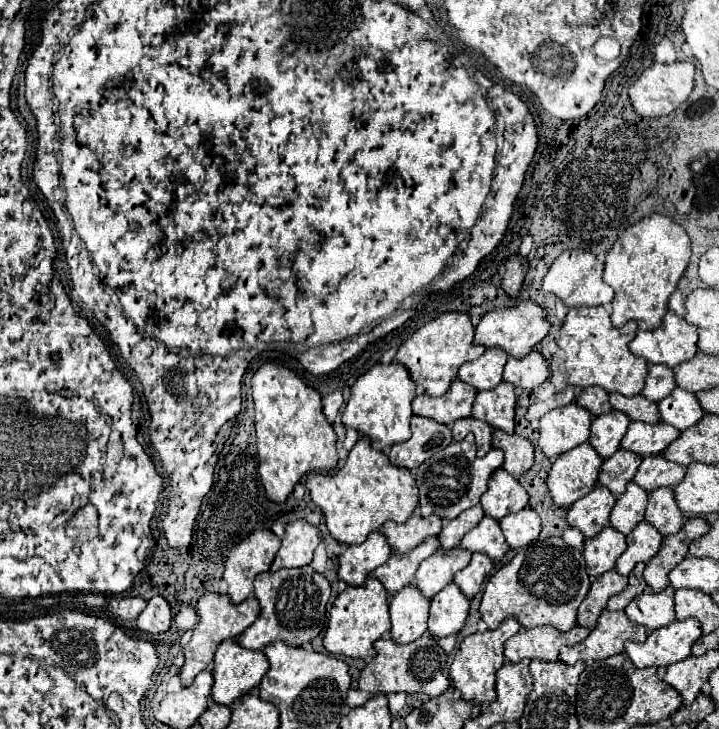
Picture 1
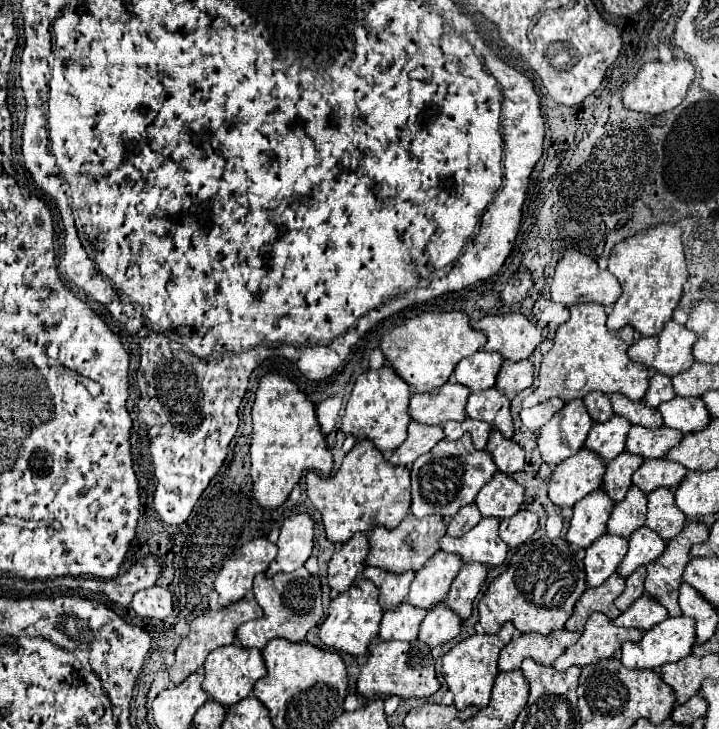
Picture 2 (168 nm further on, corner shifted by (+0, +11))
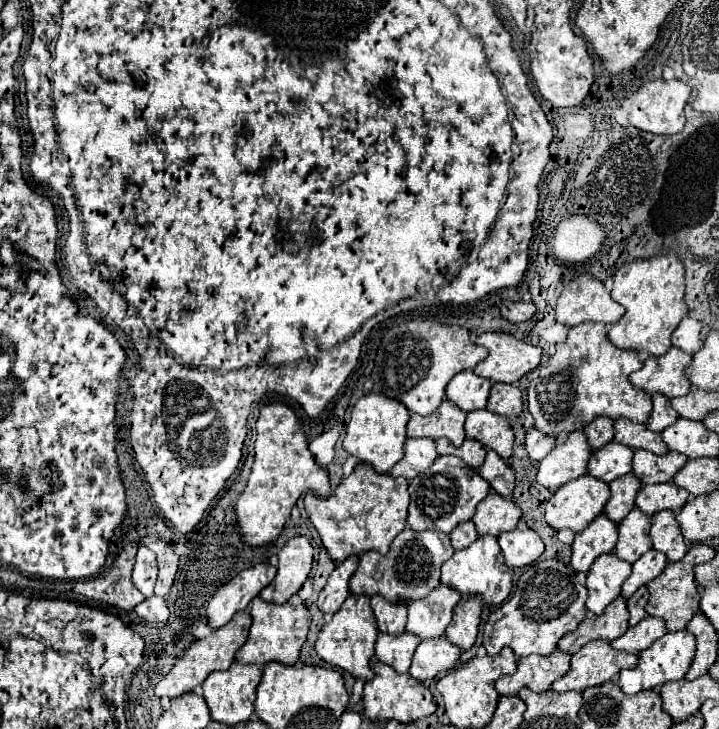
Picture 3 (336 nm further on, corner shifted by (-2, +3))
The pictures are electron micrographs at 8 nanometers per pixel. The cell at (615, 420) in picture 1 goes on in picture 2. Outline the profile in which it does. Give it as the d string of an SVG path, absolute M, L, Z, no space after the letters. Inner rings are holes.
M614 415L606 423L594 423L586 439L586 449L594 451L604 463L608 463L624 451L624 443L630 427L632 425L618 415Z

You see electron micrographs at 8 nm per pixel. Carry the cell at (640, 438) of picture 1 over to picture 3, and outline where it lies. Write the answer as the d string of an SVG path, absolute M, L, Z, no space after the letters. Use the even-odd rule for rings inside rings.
M636 449L632 471L636 473L636 477L640 477L642 483L664 483L664 481L670 481L676 469L680 469L686 461L688 457L676 451L656 455L646 449Z

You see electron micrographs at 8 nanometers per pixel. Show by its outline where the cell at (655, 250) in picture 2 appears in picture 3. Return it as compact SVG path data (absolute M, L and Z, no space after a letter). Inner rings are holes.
M674 251L624 263L614 273L612 297L620 305L624 305L626 313L610 327L610 341L620 349L646 351L658 357L672 347L670 335L688 313L688 307L684 303L684 265Z

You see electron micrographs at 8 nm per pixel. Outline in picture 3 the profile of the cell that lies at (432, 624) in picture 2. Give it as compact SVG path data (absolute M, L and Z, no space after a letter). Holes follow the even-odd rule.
M446 635L424 639L414 653L412 667L408 673L414 679L428 681L436 677L440 671L452 669L458 657L460 657L460 649L456 649L456 645L450 643Z

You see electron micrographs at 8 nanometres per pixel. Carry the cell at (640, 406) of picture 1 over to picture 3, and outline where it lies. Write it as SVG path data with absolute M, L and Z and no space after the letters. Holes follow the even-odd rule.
M620 417L614 421L614 441L620 441L632 449L648 449L658 455L668 451L660 433L650 431L646 429L644 423L634 423L626 417Z

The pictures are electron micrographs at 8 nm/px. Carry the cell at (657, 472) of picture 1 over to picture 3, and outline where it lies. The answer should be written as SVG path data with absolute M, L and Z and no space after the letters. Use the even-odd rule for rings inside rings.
M672 481L644 485L636 495L636 507L648 515L658 513L660 509L680 509L688 501L688 491L680 489Z

